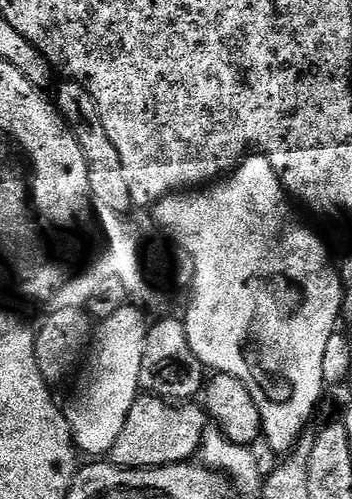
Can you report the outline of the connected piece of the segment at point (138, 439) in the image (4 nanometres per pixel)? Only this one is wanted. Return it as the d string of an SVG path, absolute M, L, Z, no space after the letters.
M150 394L135 397L135 404L125 418L125 426L121 434L117 434L117 442L113 442L109 453L110 463L118 468L160 468L170 464L181 464L192 459L191 456L203 447L203 435L209 430L209 417L202 407L195 402L175 403L159 400Z

